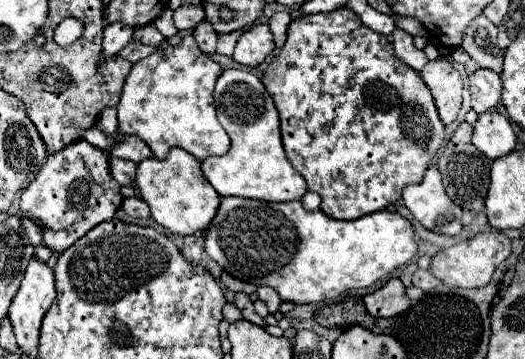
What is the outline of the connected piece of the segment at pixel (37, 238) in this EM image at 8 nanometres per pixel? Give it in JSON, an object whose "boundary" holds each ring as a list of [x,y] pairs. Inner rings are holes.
{"boundary":[[[23,216],[21,217],[21,226],[34,247],[43,244],[43,228]]]}

